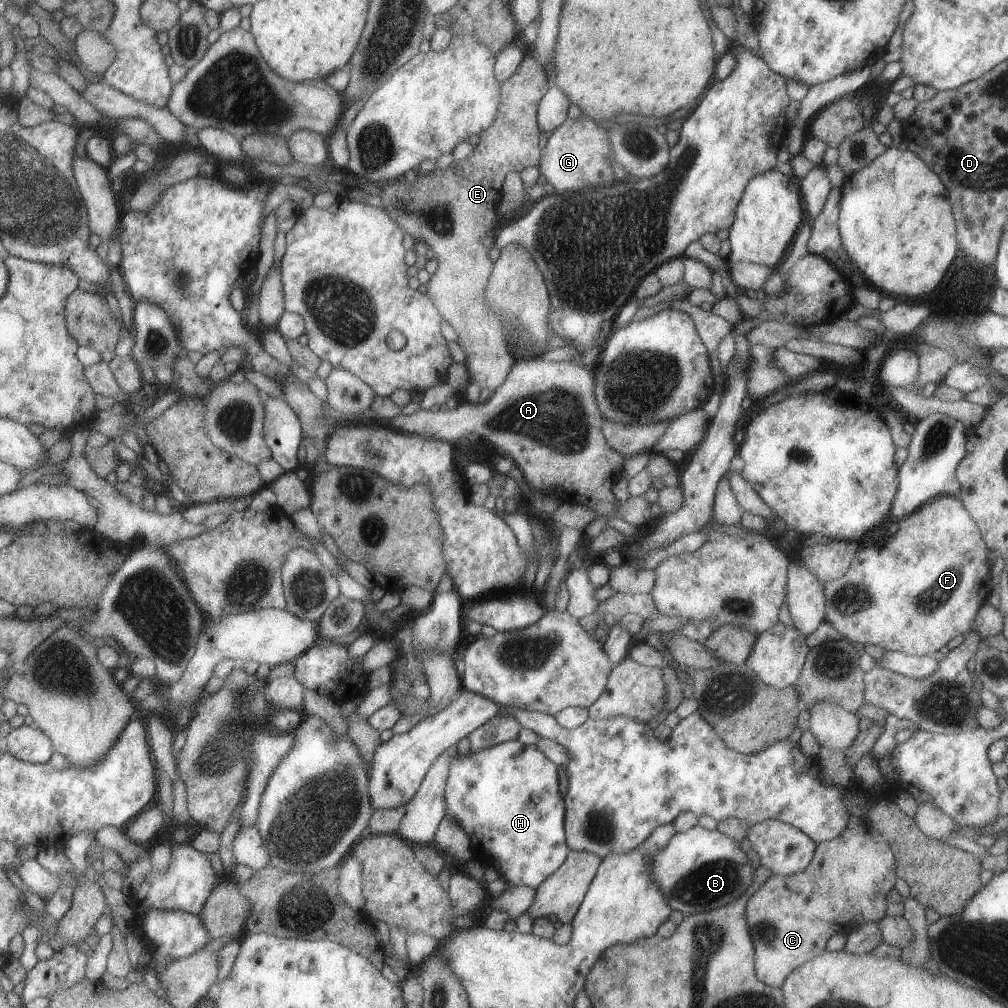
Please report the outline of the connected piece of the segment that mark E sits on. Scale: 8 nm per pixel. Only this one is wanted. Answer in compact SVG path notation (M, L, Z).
M525 49L525 55L517 70L500 84L500 99L496 115L490 126L478 134L479 142L472 146L469 156L463 160L452 160L452 163L444 169L434 167L426 174L418 172L414 183L407 181L403 175L399 175L380 188L381 208L389 213L393 222L405 234L411 236L415 242L427 244L427 248L433 252L437 267L430 274L426 294L432 297L436 308L440 309L441 316L444 316L445 322L458 336L458 345L465 353L464 363L469 371L470 380L477 382L481 388L490 388L492 392L505 380L516 359L508 349L508 342L498 314L484 299L484 290L492 271L492 263L487 255L488 249L481 243L481 240L483 236L492 234L495 230L498 215L496 210L502 198L501 180L509 172L519 173L524 168L538 166L540 153L537 140L539 140L540 130L536 121L536 108L550 85L542 66L533 56L533 50Z

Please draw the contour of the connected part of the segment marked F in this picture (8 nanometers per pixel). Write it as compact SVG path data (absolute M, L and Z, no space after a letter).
M941 495L934 500L921 505L919 508L904 516L898 522L898 529L894 536L885 534L871 543L862 545L856 552L847 570L835 580L827 581L822 585L825 597L824 621L829 622L831 626L847 638L849 642L857 642L857 644L877 645L885 651L897 651L908 655L933 656L936 650L947 644L954 636L969 633L972 630L973 619L979 607L988 598L989 592L993 588L990 582L990 550L986 547L985 541L982 539L981 533L975 521L969 516L965 510L963 503L954 496Z

